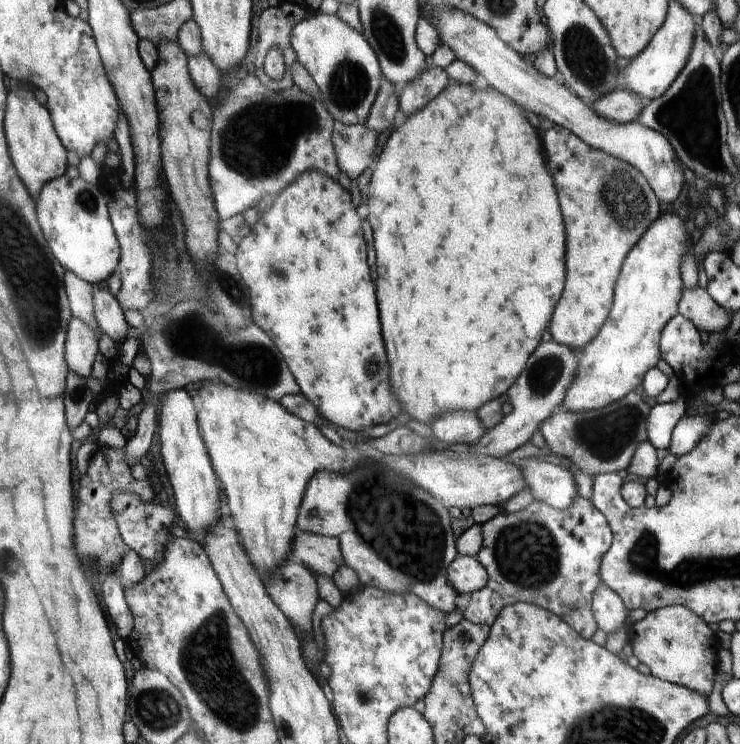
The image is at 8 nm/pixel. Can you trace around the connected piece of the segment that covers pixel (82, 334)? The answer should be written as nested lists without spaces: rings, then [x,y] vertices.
[[[74,317],[70,324],[67,342],[68,364],[71,372],[76,372],[84,378],[90,378],[94,372],[94,364],[101,352],[100,336],[90,324]]]

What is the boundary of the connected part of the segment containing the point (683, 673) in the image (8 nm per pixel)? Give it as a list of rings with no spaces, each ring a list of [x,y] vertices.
[[[674,605],[647,612],[645,618],[631,624],[627,632],[633,655],[640,664],[650,668],[652,676],[672,684],[710,694],[714,684],[714,666],[718,654],[718,640],[701,616],[684,606]]]

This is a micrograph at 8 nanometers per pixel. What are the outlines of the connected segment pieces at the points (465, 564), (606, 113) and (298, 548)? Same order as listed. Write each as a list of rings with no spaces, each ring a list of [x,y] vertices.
[[[457,556],[448,571],[450,584],[454,585],[458,594],[474,594],[489,582],[489,573],[476,556]]]
[[[622,88],[614,89],[614,92],[602,96],[590,106],[598,117],[618,122],[618,124],[626,124],[640,118],[642,111],[645,110],[645,104],[646,102],[636,92]]]
[[[300,530],[298,540],[294,540],[292,556],[294,559],[302,560],[302,564],[306,564],[308,568],[328,580],[332,579],[336,570],[345,565],[337,539]]]

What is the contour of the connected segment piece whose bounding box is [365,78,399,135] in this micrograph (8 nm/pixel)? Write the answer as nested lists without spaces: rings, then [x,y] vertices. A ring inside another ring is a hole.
[[[383,79],[373,110],[366,119],[366,128],[376,130],[378,135],[388,132],[394,122],[394,114],[399,109],[399,87],[388,79]]]

